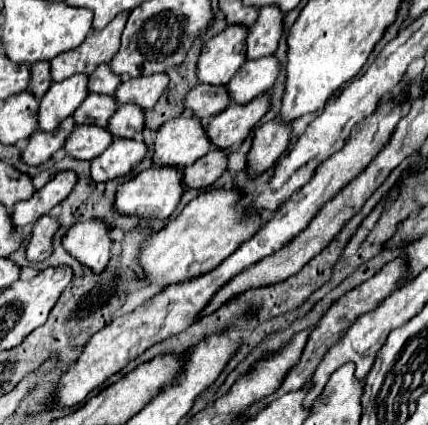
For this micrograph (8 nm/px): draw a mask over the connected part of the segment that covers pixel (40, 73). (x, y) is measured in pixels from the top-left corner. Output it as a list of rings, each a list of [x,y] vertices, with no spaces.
[[[35,63],[31,65],[31,83],[29,83],[29,91],[33,93],[35,99],[41,99],[47,89],[51,85],[51,69],[49,63]]]

